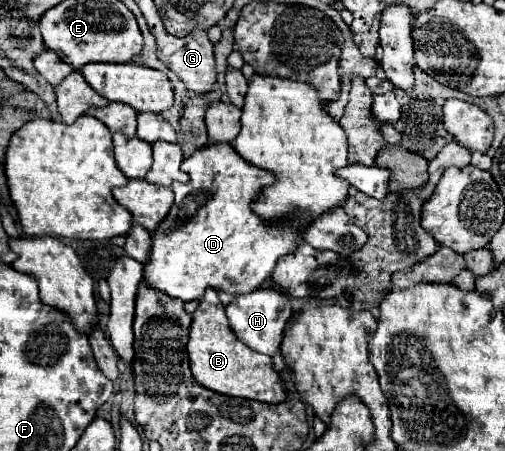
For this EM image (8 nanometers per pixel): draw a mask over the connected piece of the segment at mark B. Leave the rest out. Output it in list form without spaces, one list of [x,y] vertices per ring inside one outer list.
[[[206,289],[198,309],[192,313],[190,341],[186,349],[192,375],[200,381],[200,385],[206,385],[208,389],[214,389],[222,395],[256,399],[264,403],[282,403],[286,399],[284,383],[280,379],[280,373],[274,371],[272,359],[268,355],[252,351],[244,341],[236,337],[236,333],[228,325],[224,305],[220,303],[216,289]]]

